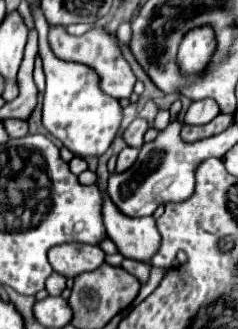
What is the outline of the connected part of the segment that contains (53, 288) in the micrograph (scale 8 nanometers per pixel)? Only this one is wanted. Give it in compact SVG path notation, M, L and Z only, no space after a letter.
M52 273L48 277L48 281L46 281L46 291L50 295L60 295L64 289L66 289L66 279L62 275L58 275L58 273Z

